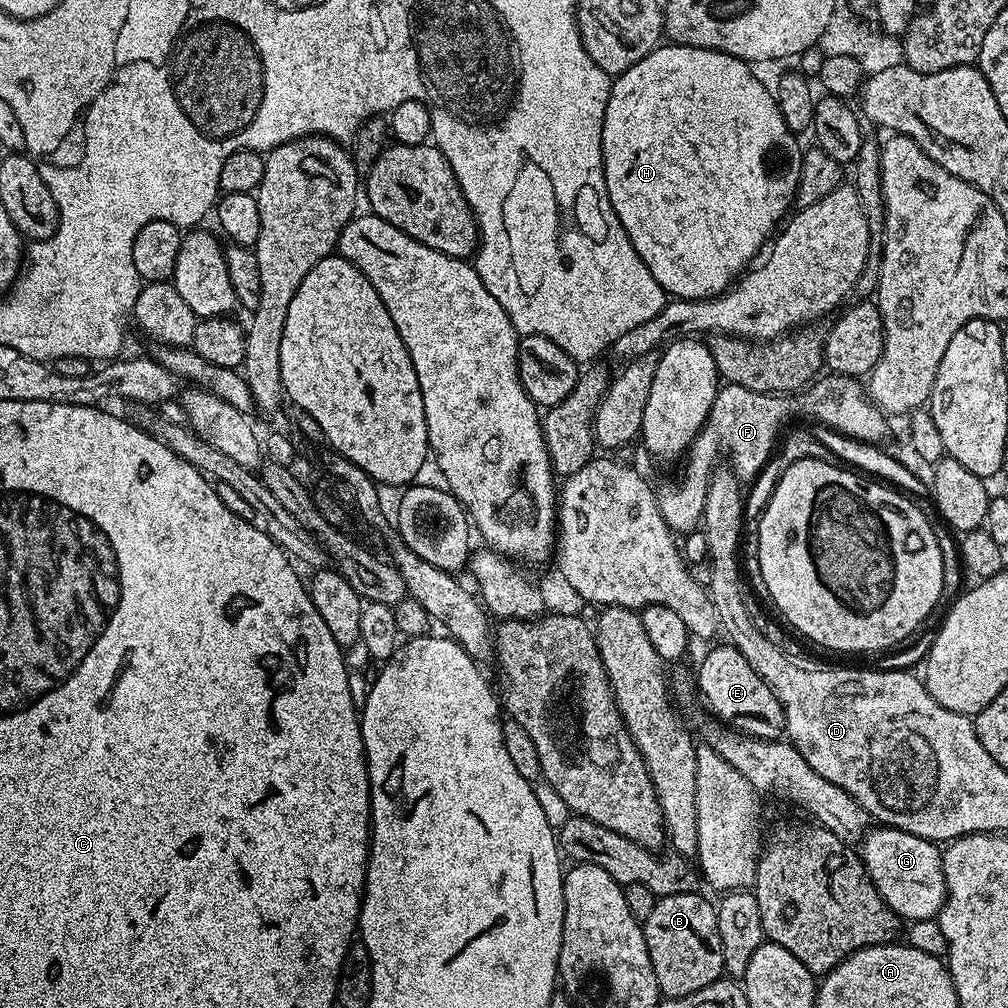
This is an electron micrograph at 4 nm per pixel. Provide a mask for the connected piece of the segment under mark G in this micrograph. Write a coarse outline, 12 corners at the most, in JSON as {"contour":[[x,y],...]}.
{"contour":[[876,826],[858,855],[901,921],[948,897],[939,843]]}

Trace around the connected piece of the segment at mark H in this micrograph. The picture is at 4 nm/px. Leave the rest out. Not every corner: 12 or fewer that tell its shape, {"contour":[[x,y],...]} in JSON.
{"contour":[[749,61],[612,81],[614,214],[669,297],[733,287],[804,152]]}

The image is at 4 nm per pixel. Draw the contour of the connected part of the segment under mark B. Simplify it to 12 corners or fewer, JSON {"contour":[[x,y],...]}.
{"contour":[[657,899],[642,921],[661,997],[725,975],[717,905]]}

